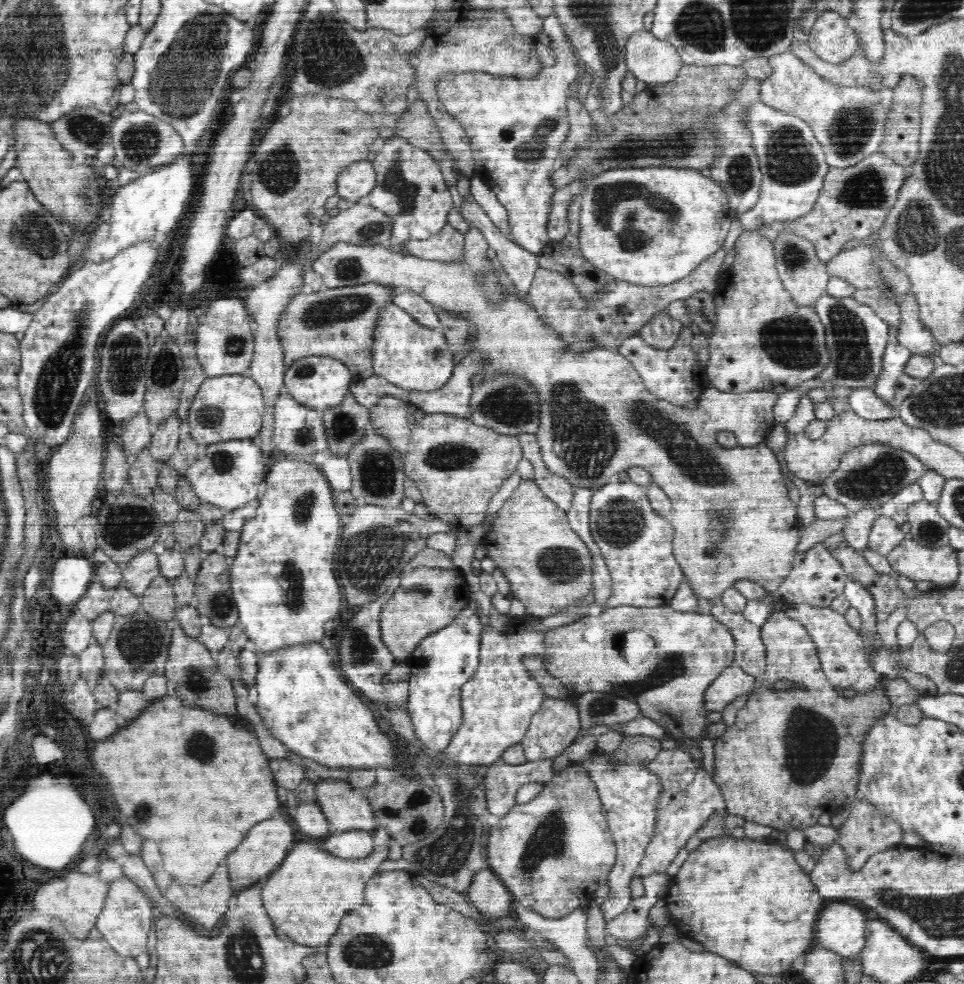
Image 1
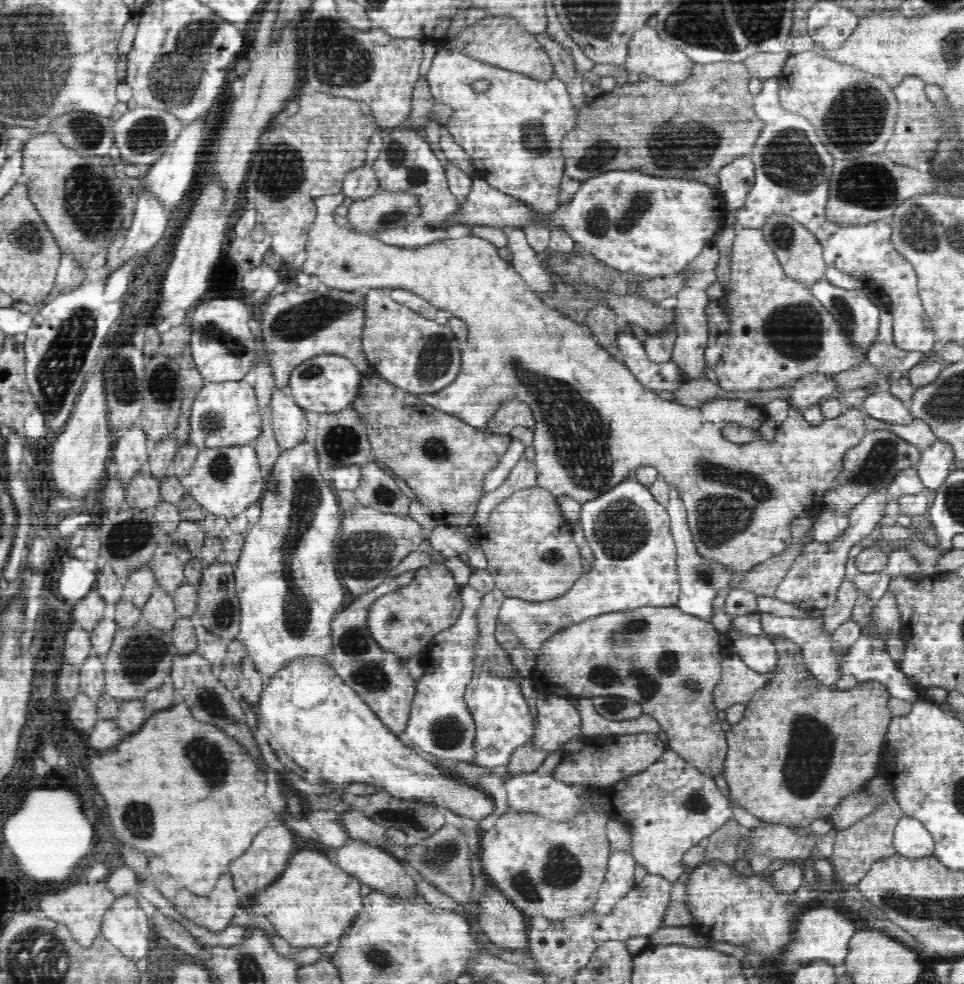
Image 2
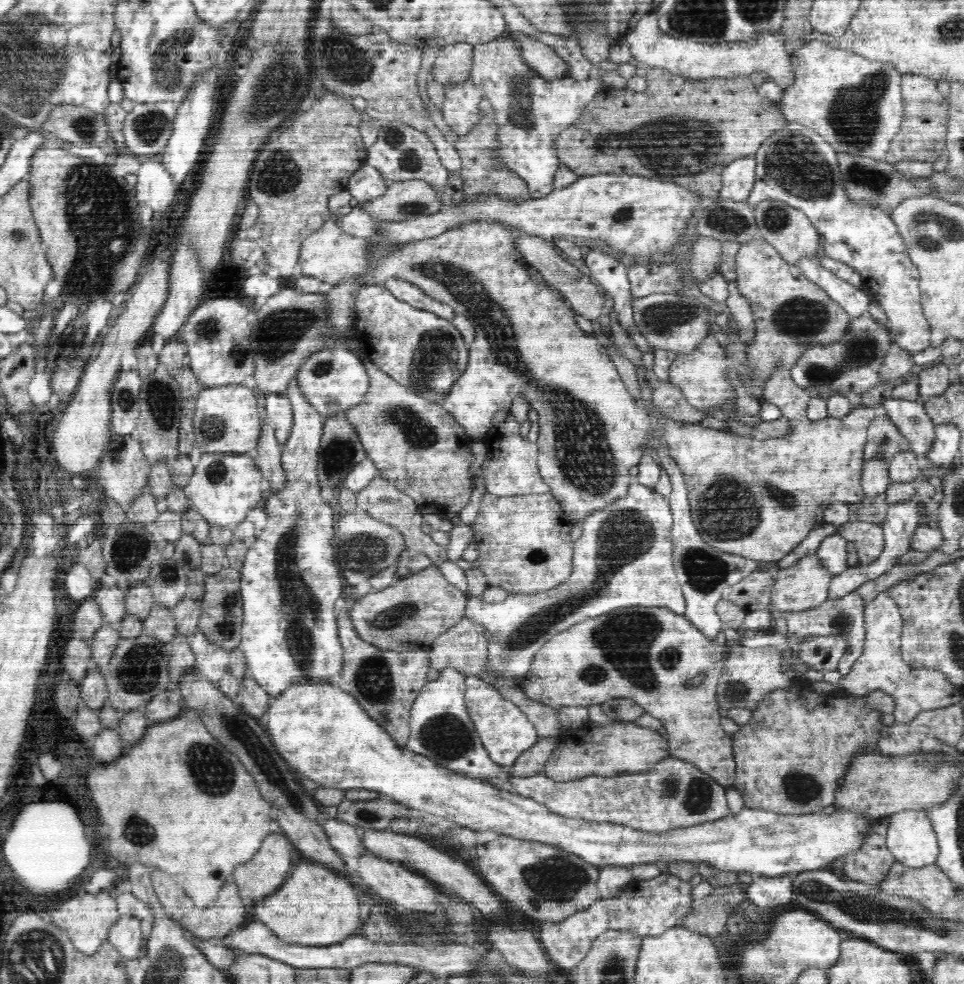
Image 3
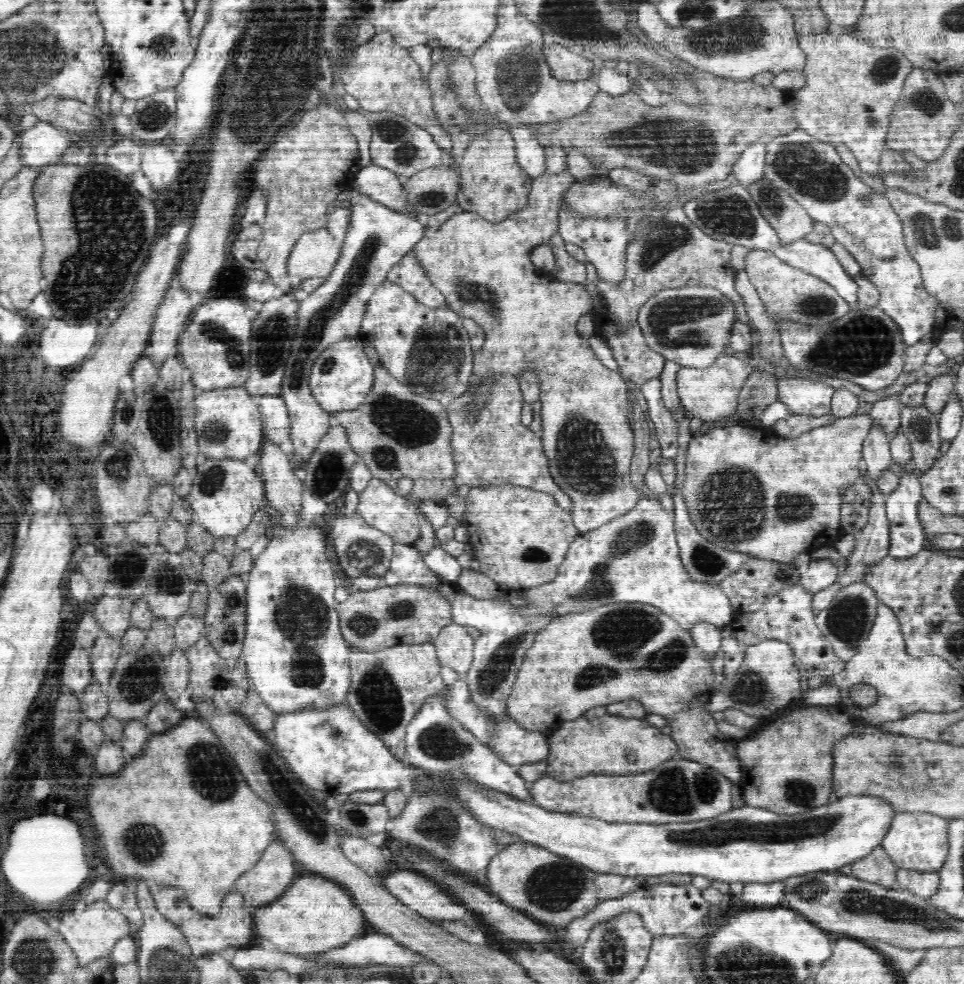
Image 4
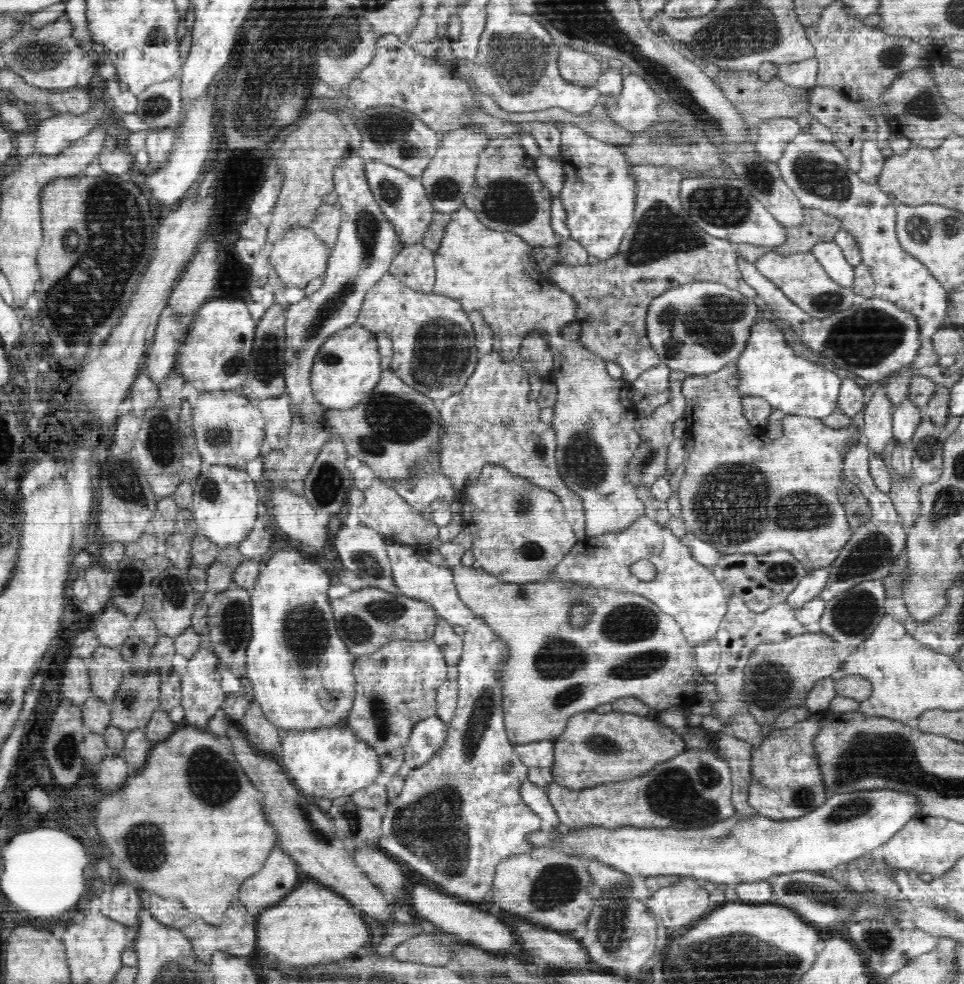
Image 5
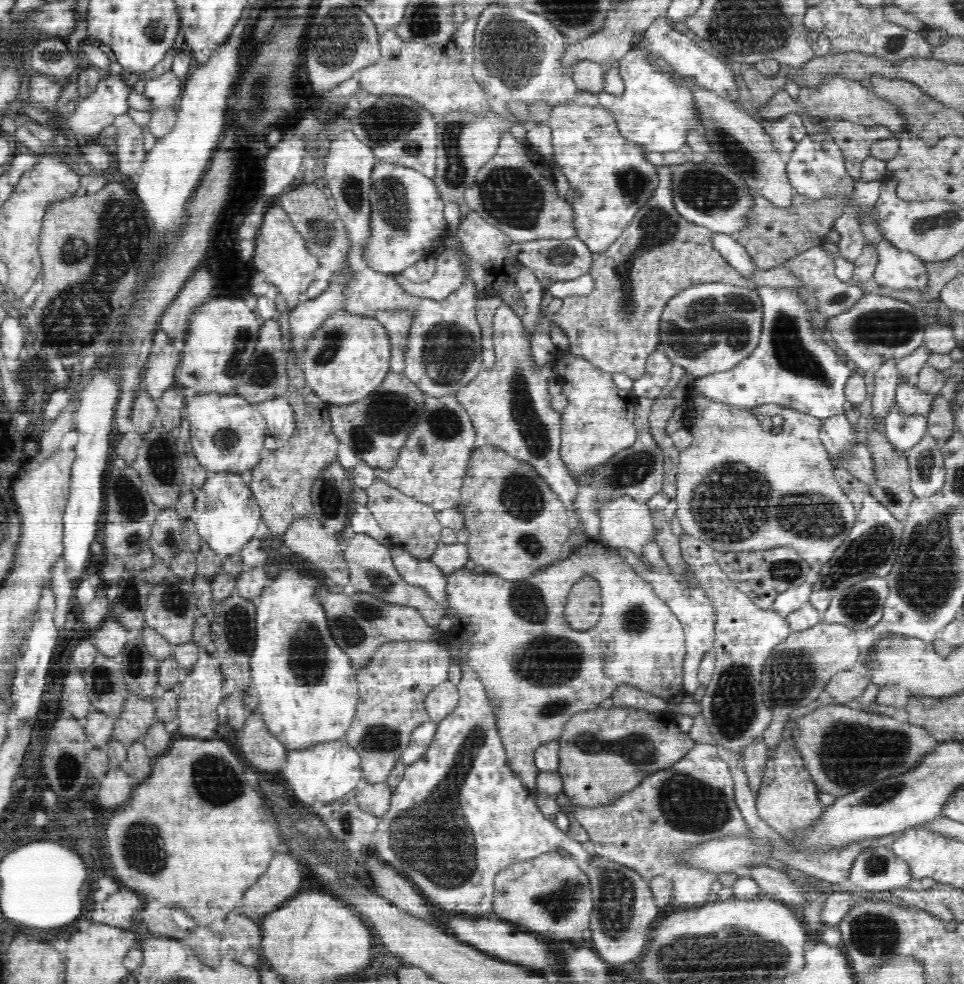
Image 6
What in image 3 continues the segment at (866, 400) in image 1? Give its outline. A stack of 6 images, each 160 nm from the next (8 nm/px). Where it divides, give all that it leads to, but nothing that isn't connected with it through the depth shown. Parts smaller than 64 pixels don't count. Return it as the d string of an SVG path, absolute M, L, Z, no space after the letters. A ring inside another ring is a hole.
M887 399L879 408L907 438L916 455L930 452L935 442L935 424L921 400Z

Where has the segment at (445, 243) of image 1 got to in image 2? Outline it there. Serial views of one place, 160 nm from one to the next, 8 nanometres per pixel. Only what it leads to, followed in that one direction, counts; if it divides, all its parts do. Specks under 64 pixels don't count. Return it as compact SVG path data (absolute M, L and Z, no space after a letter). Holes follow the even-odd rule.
M416 216L416 220L412 224L408 224L408 226L392 230L378 230L373 234L384 244L400 248L418 248L418 246L432 244L436 240L449 238L447 231L444 229L427 228L422 216Z

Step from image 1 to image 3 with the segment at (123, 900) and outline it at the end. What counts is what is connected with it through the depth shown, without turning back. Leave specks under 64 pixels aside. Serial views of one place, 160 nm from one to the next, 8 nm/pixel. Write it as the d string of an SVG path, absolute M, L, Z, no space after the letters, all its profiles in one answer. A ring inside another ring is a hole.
M124 914L107 934L109 944L128 961L141 960L143 957L144 938L140 922L141 919Z

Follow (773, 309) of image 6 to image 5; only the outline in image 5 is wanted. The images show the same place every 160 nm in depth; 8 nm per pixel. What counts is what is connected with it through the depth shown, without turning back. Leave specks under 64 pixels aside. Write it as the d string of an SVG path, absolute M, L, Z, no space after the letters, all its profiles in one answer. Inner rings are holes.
M760 322L751 328L746 348L736 360L736 394L760 396L772 408L778 408L787 415L821 419L836 410L839 390L843 380L834 372L824 370L818 363L806 362L792 352L786 344L784 334L772 322Z

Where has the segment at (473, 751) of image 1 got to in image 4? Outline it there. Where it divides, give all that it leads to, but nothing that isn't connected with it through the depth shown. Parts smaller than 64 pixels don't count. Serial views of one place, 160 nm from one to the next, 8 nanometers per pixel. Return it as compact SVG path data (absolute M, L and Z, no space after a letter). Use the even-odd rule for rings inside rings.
M459 677L453 684L446 686L444 707L448 707L448 714L452 715L456 722L475 734L482 745L492 749L493 753L506 764L519 768L521 764L546 762L550 752L547 735L536 731L526 731L524 727L520 727L520 723L514 723L509 716L502 723L492 722L492 719L486 717L484 712L479 712L476 703L470 699L470 691L463 677Z

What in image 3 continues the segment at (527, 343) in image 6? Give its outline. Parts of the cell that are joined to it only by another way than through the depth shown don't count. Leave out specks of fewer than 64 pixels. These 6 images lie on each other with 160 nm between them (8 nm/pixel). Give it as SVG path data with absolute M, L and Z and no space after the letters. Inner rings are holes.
M509 409L496 412L496 416L492 418L492 427L486 436L493 438L486 438L488 458L486 458L486 464L482 465L488 493L498 497L550 493L550 487L544 478L540 477L537 466L538 445L528 442L528 439L522 440L520 423L515 421L515 416L511 415ZM500 438L506 438L506 440L500 440ZM484 466L490 470L484 470Z

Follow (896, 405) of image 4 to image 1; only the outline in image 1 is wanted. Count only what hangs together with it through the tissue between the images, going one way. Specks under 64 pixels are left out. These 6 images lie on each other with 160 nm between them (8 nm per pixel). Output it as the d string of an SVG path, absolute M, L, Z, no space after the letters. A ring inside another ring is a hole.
M868 442L845 452L839 468L821 486L826 496L840 502L849 512L880 509L903 488L919 483L926 469L911 452L881 442Z

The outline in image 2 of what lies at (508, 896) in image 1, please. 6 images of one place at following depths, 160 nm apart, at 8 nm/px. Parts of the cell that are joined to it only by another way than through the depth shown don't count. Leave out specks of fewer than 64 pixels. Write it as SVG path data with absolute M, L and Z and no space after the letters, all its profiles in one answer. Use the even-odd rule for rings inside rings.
M485 887L478 903L478 923L494 946L517 953L528 950L526 916L498 889Z

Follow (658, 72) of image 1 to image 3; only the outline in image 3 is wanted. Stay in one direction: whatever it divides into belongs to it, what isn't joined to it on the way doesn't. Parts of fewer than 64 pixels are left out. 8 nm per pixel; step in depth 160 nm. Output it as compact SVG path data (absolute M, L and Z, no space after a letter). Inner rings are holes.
M655 12L646 14L625 39L636 61L645 63L648 69L660 68L674 76L700 80L764 72L783 89L790 86L794 80L795 70L792 70L791 55L786 51L784 45L786 37L781 30L776 33L758 33L756 37L748 41L700 44L699 41L671 38L662 33L658 27L658 16Z

